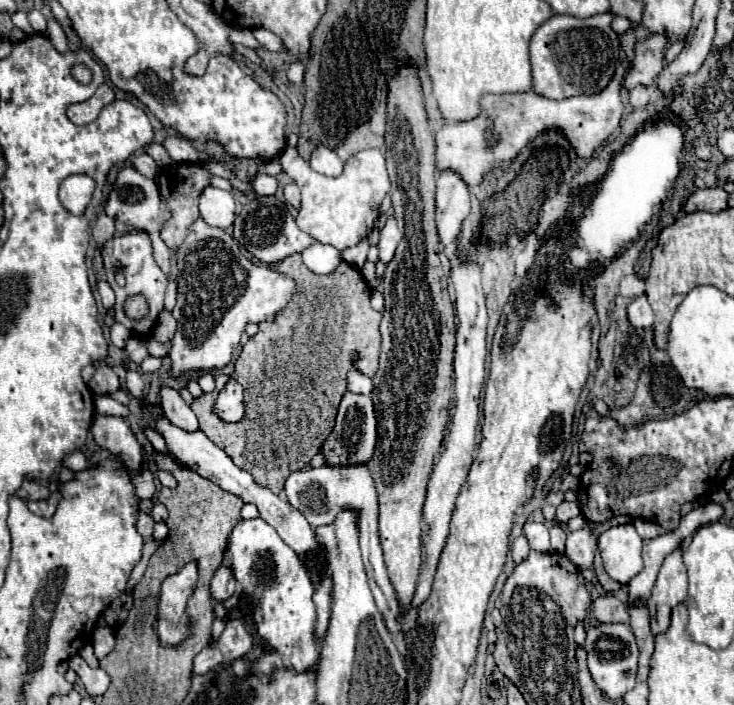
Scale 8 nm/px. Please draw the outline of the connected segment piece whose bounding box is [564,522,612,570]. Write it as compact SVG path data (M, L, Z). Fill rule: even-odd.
M606 522L606 524L600 524L600 526L584 526L582 530L568 532L568 540L566 540L566 550L564 550L564 554L578 566L578 570L592 568L596 538L598 538L600 532L606 530L608 526L612 526L612 524Z

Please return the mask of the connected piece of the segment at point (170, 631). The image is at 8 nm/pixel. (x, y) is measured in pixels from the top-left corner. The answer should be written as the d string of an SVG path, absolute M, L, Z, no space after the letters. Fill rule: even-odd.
M186 564L178 574L168 576L160 592L160 614L156 622L156 632L162 644L176 646L188 634L188 616L186 602L196 586L196 564Z

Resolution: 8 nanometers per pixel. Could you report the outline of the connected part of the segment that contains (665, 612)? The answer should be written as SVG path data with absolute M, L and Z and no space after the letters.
M682 542L680 546L670 552L658 572L658 580L652 588L652 596L648 600L650 610L650 630L654 634L664 632L670 626L670 610L674 604L686 600L688 580L686 580L686 566L682 562Z

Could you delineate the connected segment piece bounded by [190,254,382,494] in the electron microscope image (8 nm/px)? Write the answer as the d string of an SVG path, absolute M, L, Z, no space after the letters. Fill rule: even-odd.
M292 254L286 260L282 260L276 266L278 272L288 274L294 278L298 286L298 294L290 300L290 306L278 314L272 322L260 322L260 330L256 336L252 336L244 346L236 360L234 378L244 386L244 404L246 404L246 416L236 424L226 424L212 412L214 394L204 392L200 398L192 398L192 412L198 418L200 430L226 454L232 458L232 462L240 468L252 474L252 478L260 484L272 490L274 494L280 494L284 490L286 478L304 468L312 456L320 450L322 442L334 428L334 418L338 404L346 392L346 374L353 368L361 373L373 377L379 367L380 354L380 320L382 312L376 312L370 306L370 290L362 274L350 266L348 262L340 262L338 268L326 276L314 274L306 268L300 254ZM352 354L359 354L359 361L352 363Z

